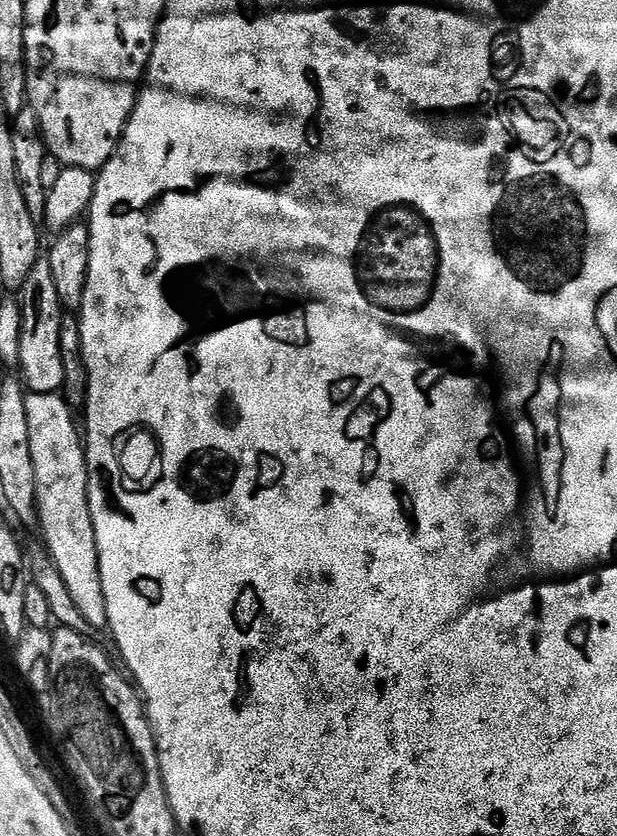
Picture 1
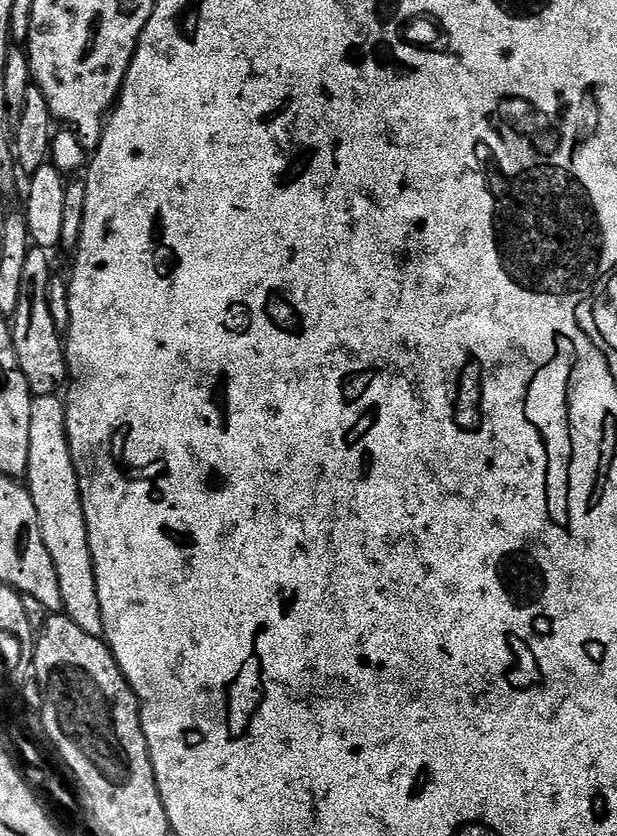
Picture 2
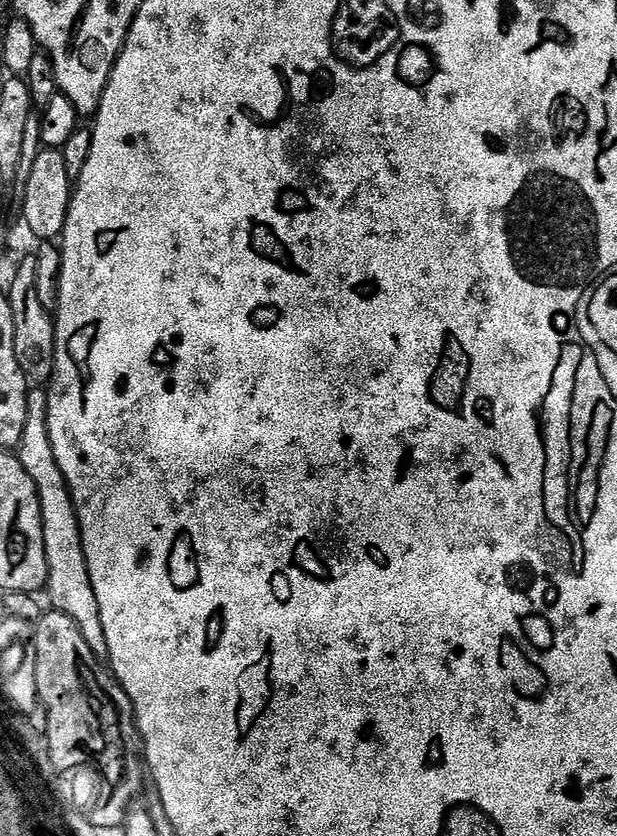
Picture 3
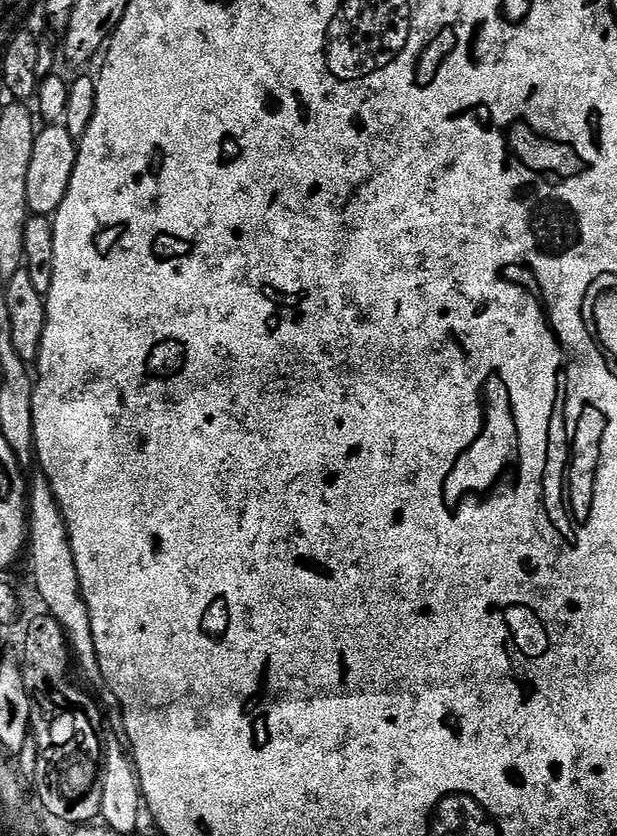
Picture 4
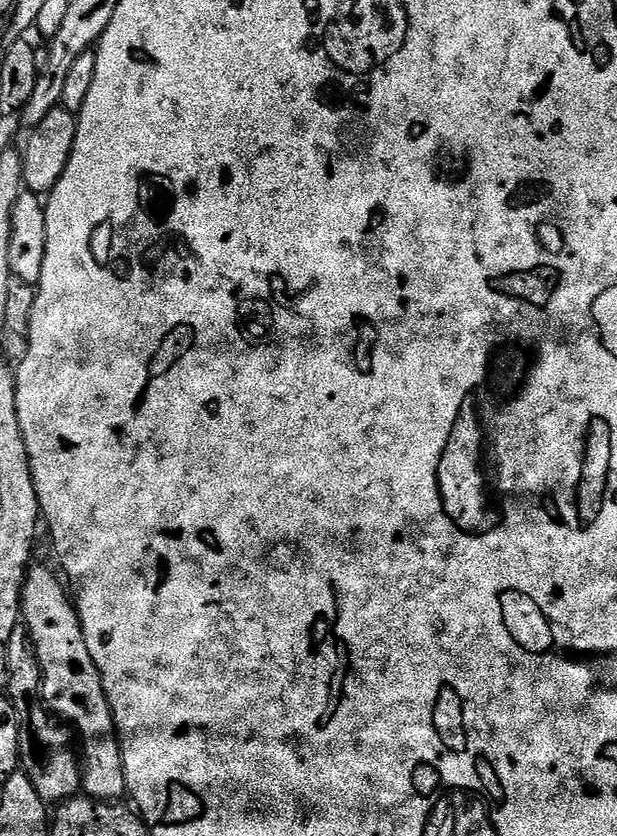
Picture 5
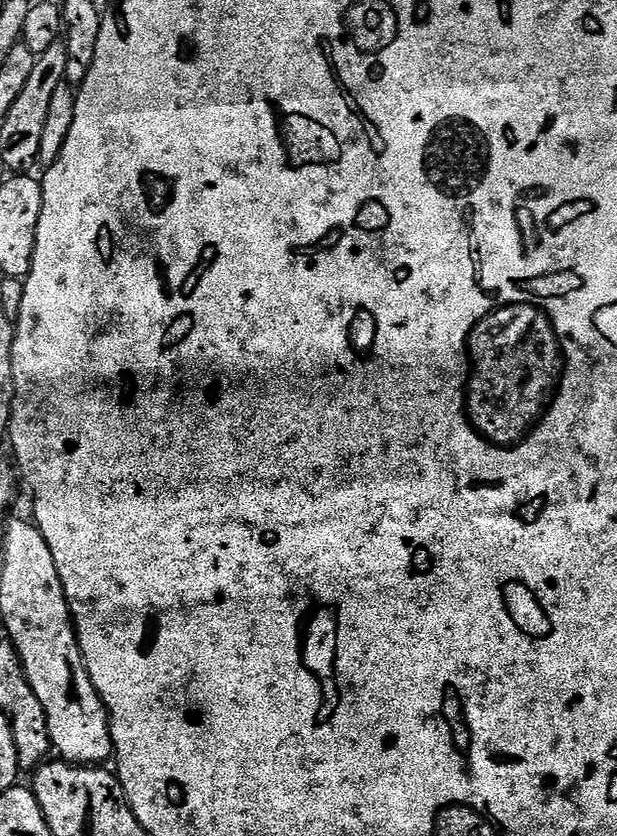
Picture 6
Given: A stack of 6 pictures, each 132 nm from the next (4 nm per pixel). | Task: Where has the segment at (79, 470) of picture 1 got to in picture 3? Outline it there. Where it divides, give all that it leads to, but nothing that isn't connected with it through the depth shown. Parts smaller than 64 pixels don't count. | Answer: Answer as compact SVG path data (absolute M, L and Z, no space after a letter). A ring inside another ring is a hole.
M36 386L28 394L26 430L22 430L22 442L18 455L26 474L34 482L40 499L40 513L44 527L44 545L48 563L48 583L46 593L52 599L51 607L66 614L82 630L82 638L101 658L107 657L106 634L102 630L102 614L98 614L98 598L94 598L94 586L90 582L90 570L84 557L84 543L80 537L80 523L76 517L76 507L72 505L72 495L68 493L68 483L58 470L54 458L54 446L50 446L50 426L48 425L48 388Z

